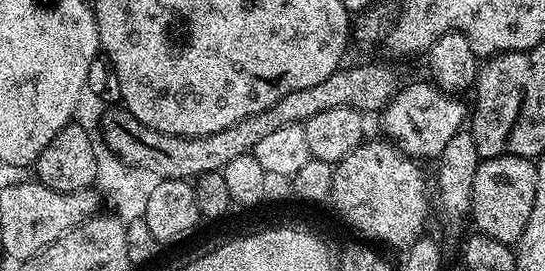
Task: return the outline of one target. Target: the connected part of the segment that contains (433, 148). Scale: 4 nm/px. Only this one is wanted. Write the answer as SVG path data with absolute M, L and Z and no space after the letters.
M415 81L398 89L379 117L382 127L385 128L384 136L401 152L414 159L440 157L451 135L462 132L467 121L467 105L465 109L464 103L457 98L460 96L426 81Z

